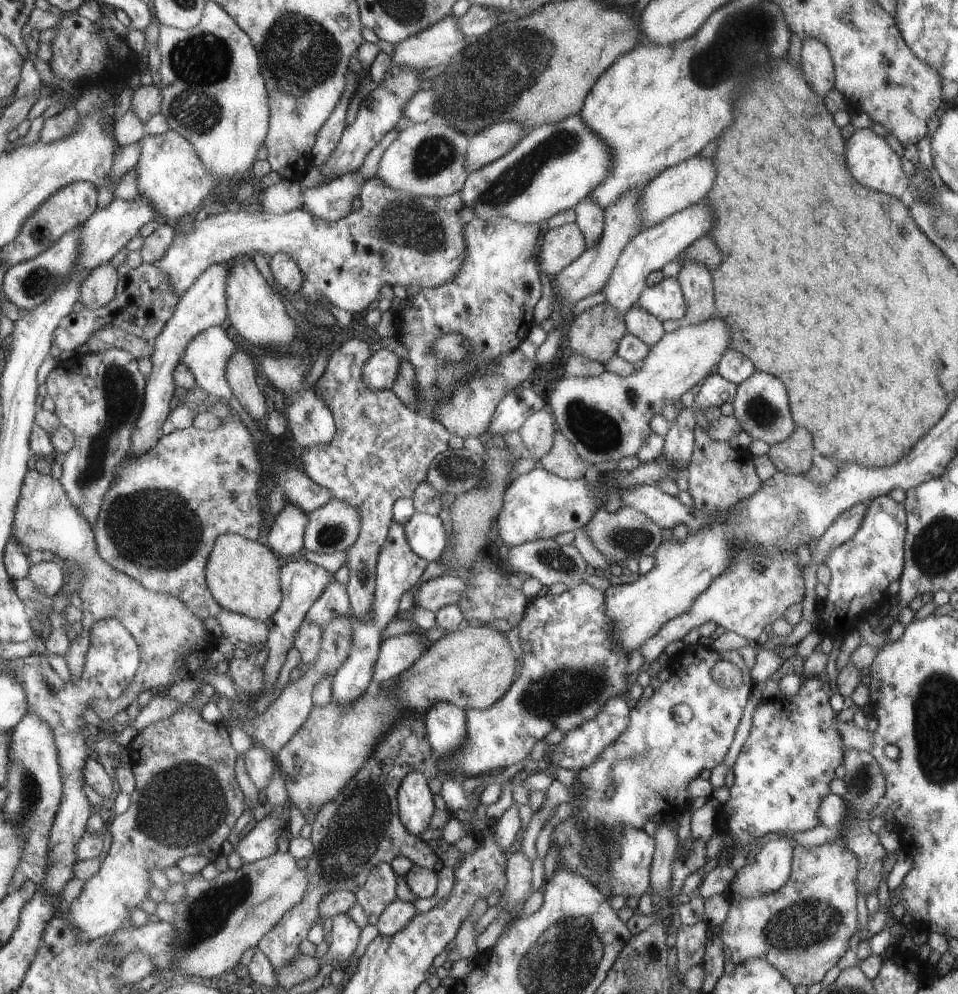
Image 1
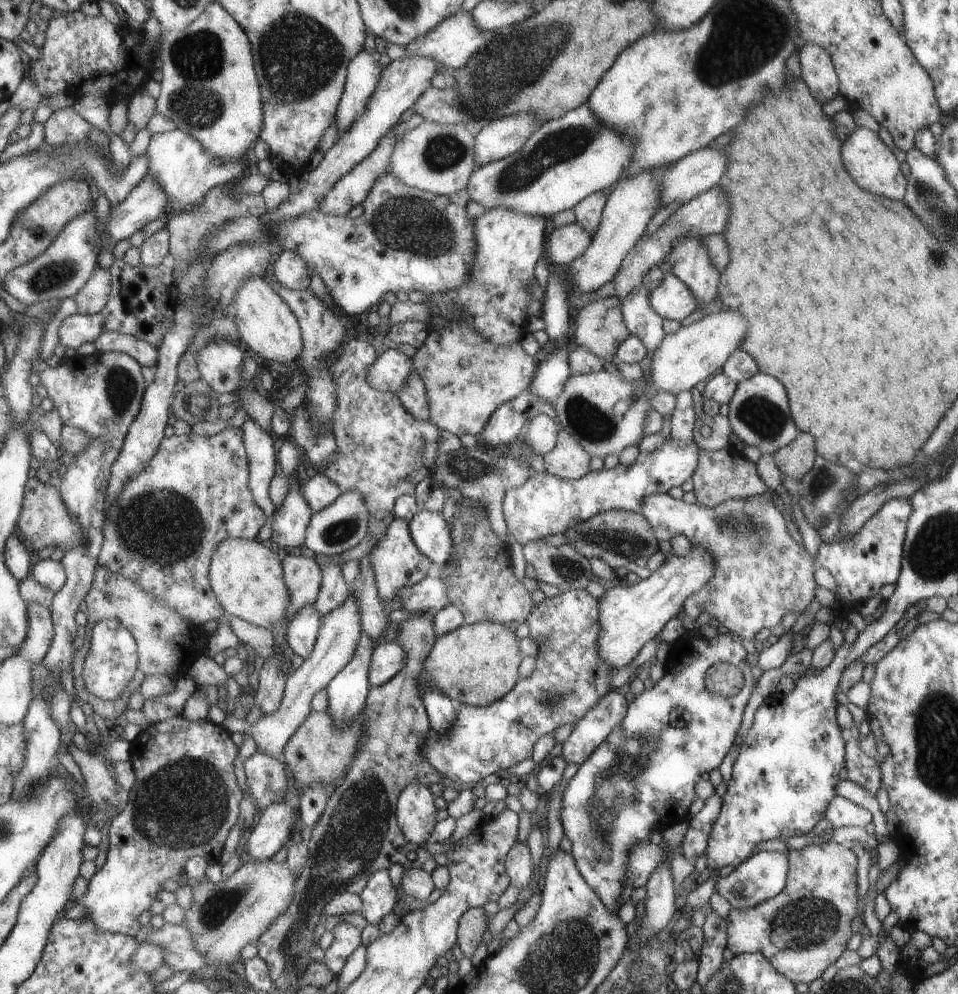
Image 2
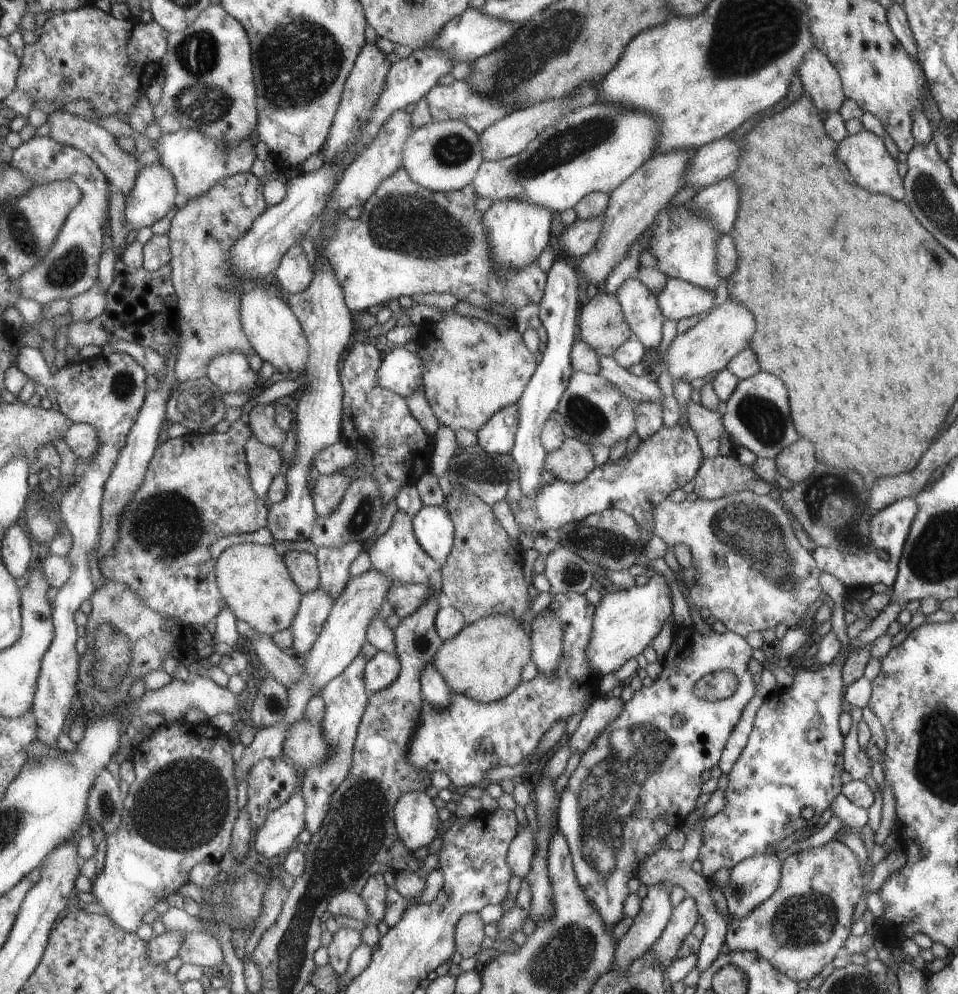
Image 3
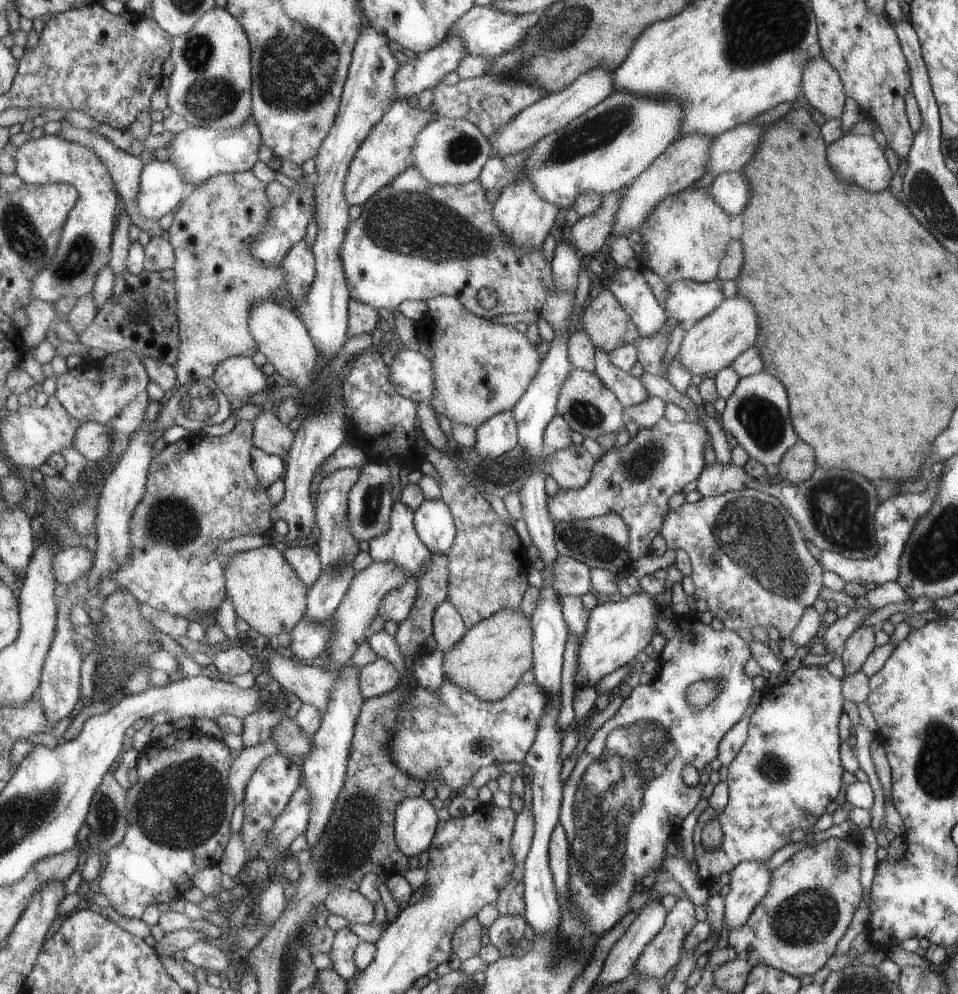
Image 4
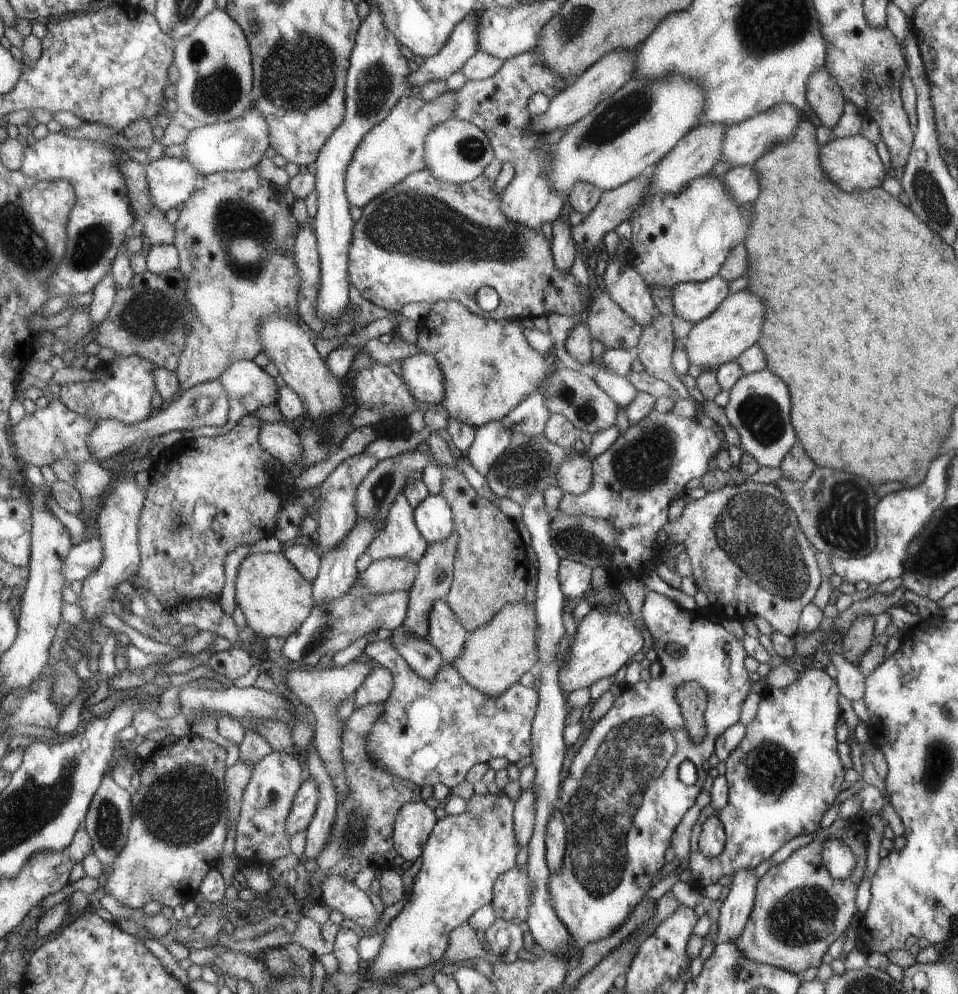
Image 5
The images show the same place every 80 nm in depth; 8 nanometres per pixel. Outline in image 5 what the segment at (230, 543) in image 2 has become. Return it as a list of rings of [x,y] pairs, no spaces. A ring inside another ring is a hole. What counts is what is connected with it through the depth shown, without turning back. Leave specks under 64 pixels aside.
[[[284,552],[249,554],[237,572],[236,600],[245,612],[248,626],[265,639],[281,636],[287,639],[313,611],[313,583],[292,564]]]

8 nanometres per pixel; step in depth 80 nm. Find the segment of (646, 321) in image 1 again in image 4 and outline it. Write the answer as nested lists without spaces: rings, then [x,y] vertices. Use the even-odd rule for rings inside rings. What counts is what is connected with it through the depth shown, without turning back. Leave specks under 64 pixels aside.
[[[639,269],[617,270],[609,279],[608,291],[616,297],[621,309],[631,318],[639,339],[649,338],[660,330],[667,316]]]

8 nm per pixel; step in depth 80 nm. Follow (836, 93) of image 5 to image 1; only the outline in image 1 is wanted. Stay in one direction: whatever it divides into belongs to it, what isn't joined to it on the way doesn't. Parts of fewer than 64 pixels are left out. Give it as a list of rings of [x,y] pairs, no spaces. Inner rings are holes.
[[[803,38],[801,70],[805,81],[818,96],[825,96],[835,88],[835,66],[828,46],[815,38]]]

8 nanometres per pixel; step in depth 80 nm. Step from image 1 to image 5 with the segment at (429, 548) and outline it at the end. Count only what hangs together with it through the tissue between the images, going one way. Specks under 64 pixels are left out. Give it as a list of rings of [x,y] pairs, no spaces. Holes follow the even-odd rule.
[[[442,493],[430,494],[422,504],[414,510],[417,528],[425,536],[429,544],[437,544],[441,540],[449,540],[456,531],[451,504]]]

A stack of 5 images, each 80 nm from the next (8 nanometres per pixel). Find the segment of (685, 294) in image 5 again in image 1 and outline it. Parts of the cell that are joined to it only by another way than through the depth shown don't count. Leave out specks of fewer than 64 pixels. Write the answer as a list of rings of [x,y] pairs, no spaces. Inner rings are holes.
[[[663,278],[658,284],[646,287],[640,293],[637,304],[661,322],[678,320],[685,315],[685,301],[676,278]]]

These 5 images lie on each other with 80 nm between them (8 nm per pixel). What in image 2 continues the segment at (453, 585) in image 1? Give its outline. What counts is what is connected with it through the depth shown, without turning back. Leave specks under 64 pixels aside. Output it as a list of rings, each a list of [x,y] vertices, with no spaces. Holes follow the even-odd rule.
[[[439,575],[426,577],[420,584],[399,592],[407,612],[430,612],[433,616],[451,603],[447,582]]]

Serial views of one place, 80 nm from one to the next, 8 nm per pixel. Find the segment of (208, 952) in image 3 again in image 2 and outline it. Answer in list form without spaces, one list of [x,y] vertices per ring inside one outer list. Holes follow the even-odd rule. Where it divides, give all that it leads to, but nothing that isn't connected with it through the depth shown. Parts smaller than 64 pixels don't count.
[[[165,924],[160,929],[153,929],[146,938],[139,936],[139,942],[162,946],[168,956],[166,964],[174,971],[201,970],[206,966],[206,957],[195,947],[193,934],[183,925]]]

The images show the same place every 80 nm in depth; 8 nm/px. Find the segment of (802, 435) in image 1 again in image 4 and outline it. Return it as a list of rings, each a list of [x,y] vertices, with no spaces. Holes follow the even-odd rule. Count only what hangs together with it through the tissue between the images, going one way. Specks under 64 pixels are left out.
[[[798,440],[784,453],[783,459],[777,464],[777,470],[785,481],[800,484],[812,476],[811,472],[815,471],[816,466],[815,450]]]

